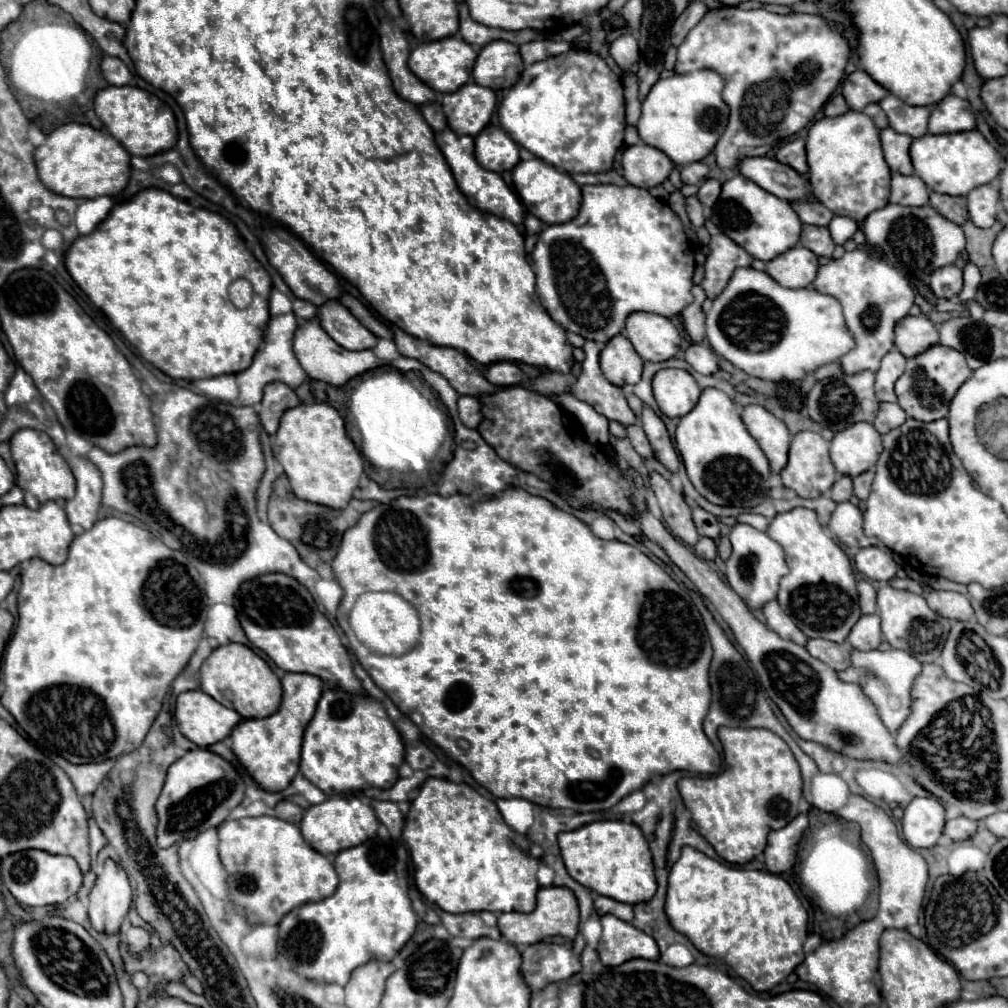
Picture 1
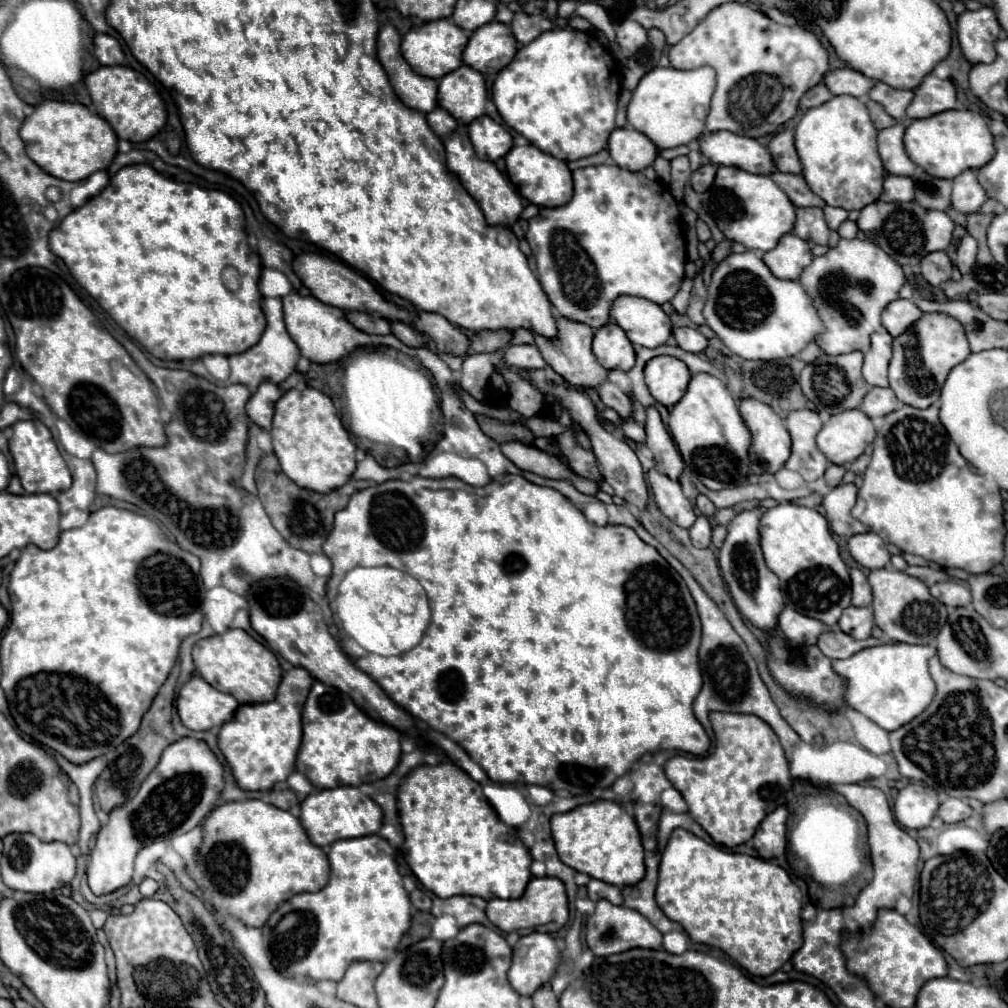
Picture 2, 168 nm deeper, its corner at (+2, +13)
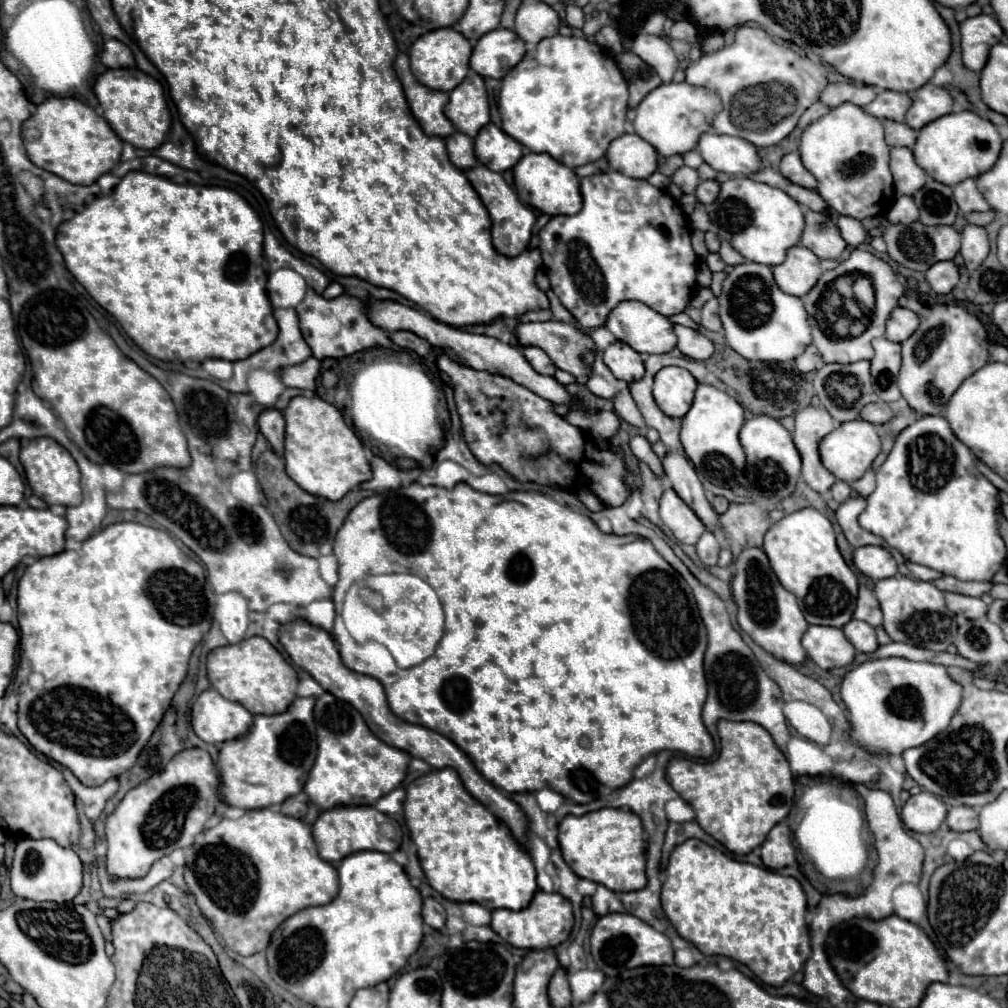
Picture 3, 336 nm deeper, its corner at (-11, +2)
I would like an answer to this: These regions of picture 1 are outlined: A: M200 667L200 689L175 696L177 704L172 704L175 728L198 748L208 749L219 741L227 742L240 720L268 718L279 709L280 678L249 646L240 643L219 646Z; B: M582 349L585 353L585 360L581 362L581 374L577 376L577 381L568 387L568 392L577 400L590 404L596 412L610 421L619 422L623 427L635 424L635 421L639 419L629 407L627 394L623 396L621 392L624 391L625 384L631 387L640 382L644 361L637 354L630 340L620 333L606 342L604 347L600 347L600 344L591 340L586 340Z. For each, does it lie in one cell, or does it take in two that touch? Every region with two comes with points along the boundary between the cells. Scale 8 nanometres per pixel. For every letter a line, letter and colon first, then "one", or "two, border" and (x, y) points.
A: two, border (199, 689), (202, 689), (225, 706), (232, 707), (242, 718)
B: two, border (602, 347), (598, 355), (598, 363), (602, 375), (612, 383), (623, 388)

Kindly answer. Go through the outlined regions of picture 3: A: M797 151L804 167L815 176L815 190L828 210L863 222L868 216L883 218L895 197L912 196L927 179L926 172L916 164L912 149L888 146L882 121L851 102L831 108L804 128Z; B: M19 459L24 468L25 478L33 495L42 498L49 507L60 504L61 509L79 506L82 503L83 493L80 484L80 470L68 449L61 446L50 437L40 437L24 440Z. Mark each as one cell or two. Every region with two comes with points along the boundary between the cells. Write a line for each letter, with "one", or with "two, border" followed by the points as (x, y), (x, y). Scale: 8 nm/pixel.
A: two, border (891, 147), (888, 155), (888, 166), (895, 196)
B: one

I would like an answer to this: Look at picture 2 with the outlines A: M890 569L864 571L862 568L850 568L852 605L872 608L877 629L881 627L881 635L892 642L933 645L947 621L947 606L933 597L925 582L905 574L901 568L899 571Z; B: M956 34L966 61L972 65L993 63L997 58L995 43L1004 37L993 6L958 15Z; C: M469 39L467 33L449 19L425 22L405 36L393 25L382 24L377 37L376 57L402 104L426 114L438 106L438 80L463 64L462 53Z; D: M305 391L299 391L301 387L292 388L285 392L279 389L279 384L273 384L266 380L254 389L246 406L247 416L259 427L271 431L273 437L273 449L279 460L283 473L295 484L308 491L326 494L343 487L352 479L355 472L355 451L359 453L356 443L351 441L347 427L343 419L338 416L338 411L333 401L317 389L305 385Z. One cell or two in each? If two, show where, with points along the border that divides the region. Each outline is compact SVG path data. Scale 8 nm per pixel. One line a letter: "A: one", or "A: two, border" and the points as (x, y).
A: two, border (867, 571), (868, 584), (872, 593), (870, 606)
B: one
C: two, border (402, 36), (399, 48), (401, 56), (408, 65), (415, 72), (437, 80)
D: two, border (283, 392), (274, 403), (270, 430)

